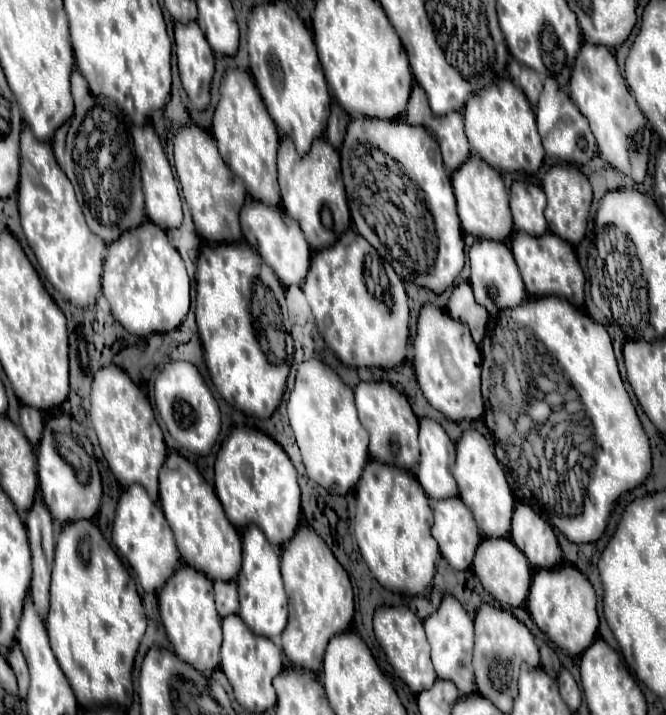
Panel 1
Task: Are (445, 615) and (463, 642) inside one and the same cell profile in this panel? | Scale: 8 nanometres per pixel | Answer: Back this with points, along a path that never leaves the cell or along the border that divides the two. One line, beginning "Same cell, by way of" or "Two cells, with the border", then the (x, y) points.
Same cell, by way of (454, 616), (466, 639)

